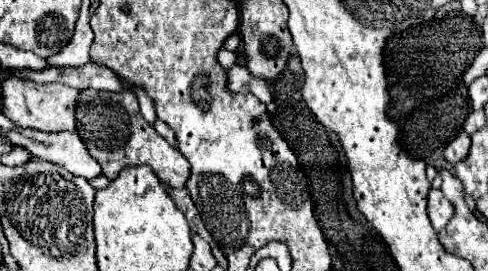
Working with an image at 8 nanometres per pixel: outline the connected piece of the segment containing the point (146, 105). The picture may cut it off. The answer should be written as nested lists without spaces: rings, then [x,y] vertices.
[[[134,85],[134,93],[136,93],[136,97],[138,97],[138,103],[140,103],[140,109],[142,109],[142,115],[144,115],[144,119],[152,125],[154,123],[154,119],[156,119],[156,113],[154,113],[154,103],[152,103],[152,99],[148,99],[148,95],[146,95],[146,91],[142,89],[142,87],[136,87]]]

